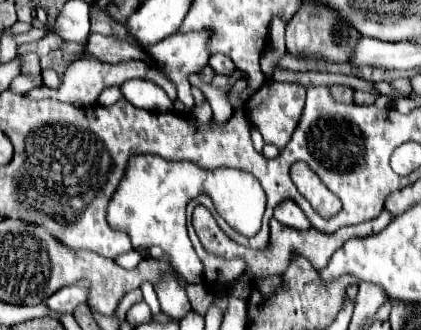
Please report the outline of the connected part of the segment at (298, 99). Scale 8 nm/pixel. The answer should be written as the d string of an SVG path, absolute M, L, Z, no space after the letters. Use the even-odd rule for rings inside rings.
M265 82L245 104L245 114L249 122L259 128L267 144L277 146L279 150L287 146L293 136L293 130L299 124L301 112L305 106L305 86L297 82Z

